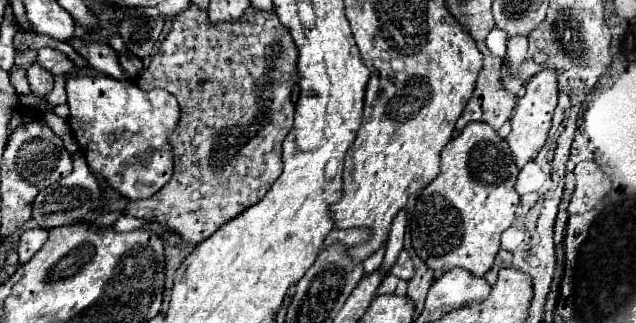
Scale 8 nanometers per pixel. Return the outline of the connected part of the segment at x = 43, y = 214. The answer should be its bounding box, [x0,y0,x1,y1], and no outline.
[32,152,102,228]

